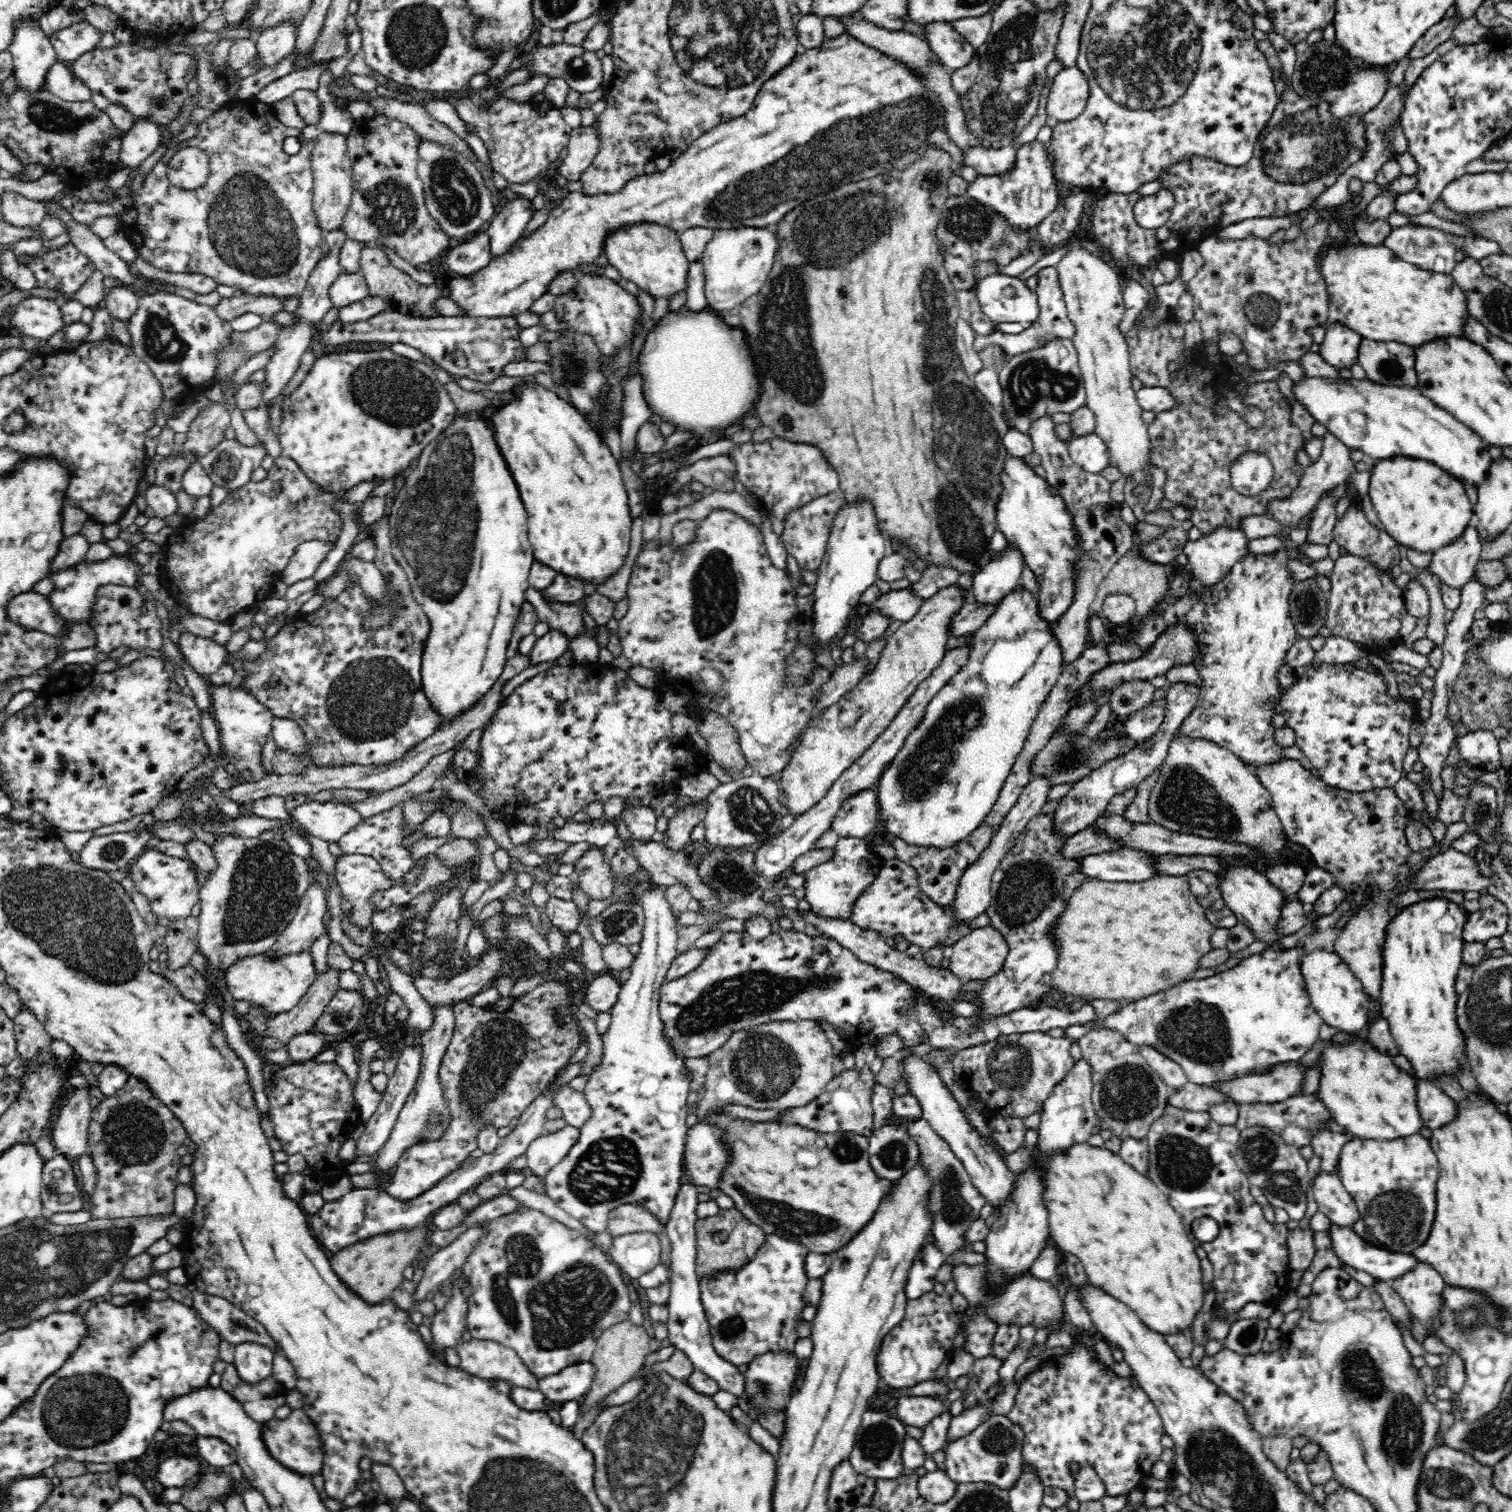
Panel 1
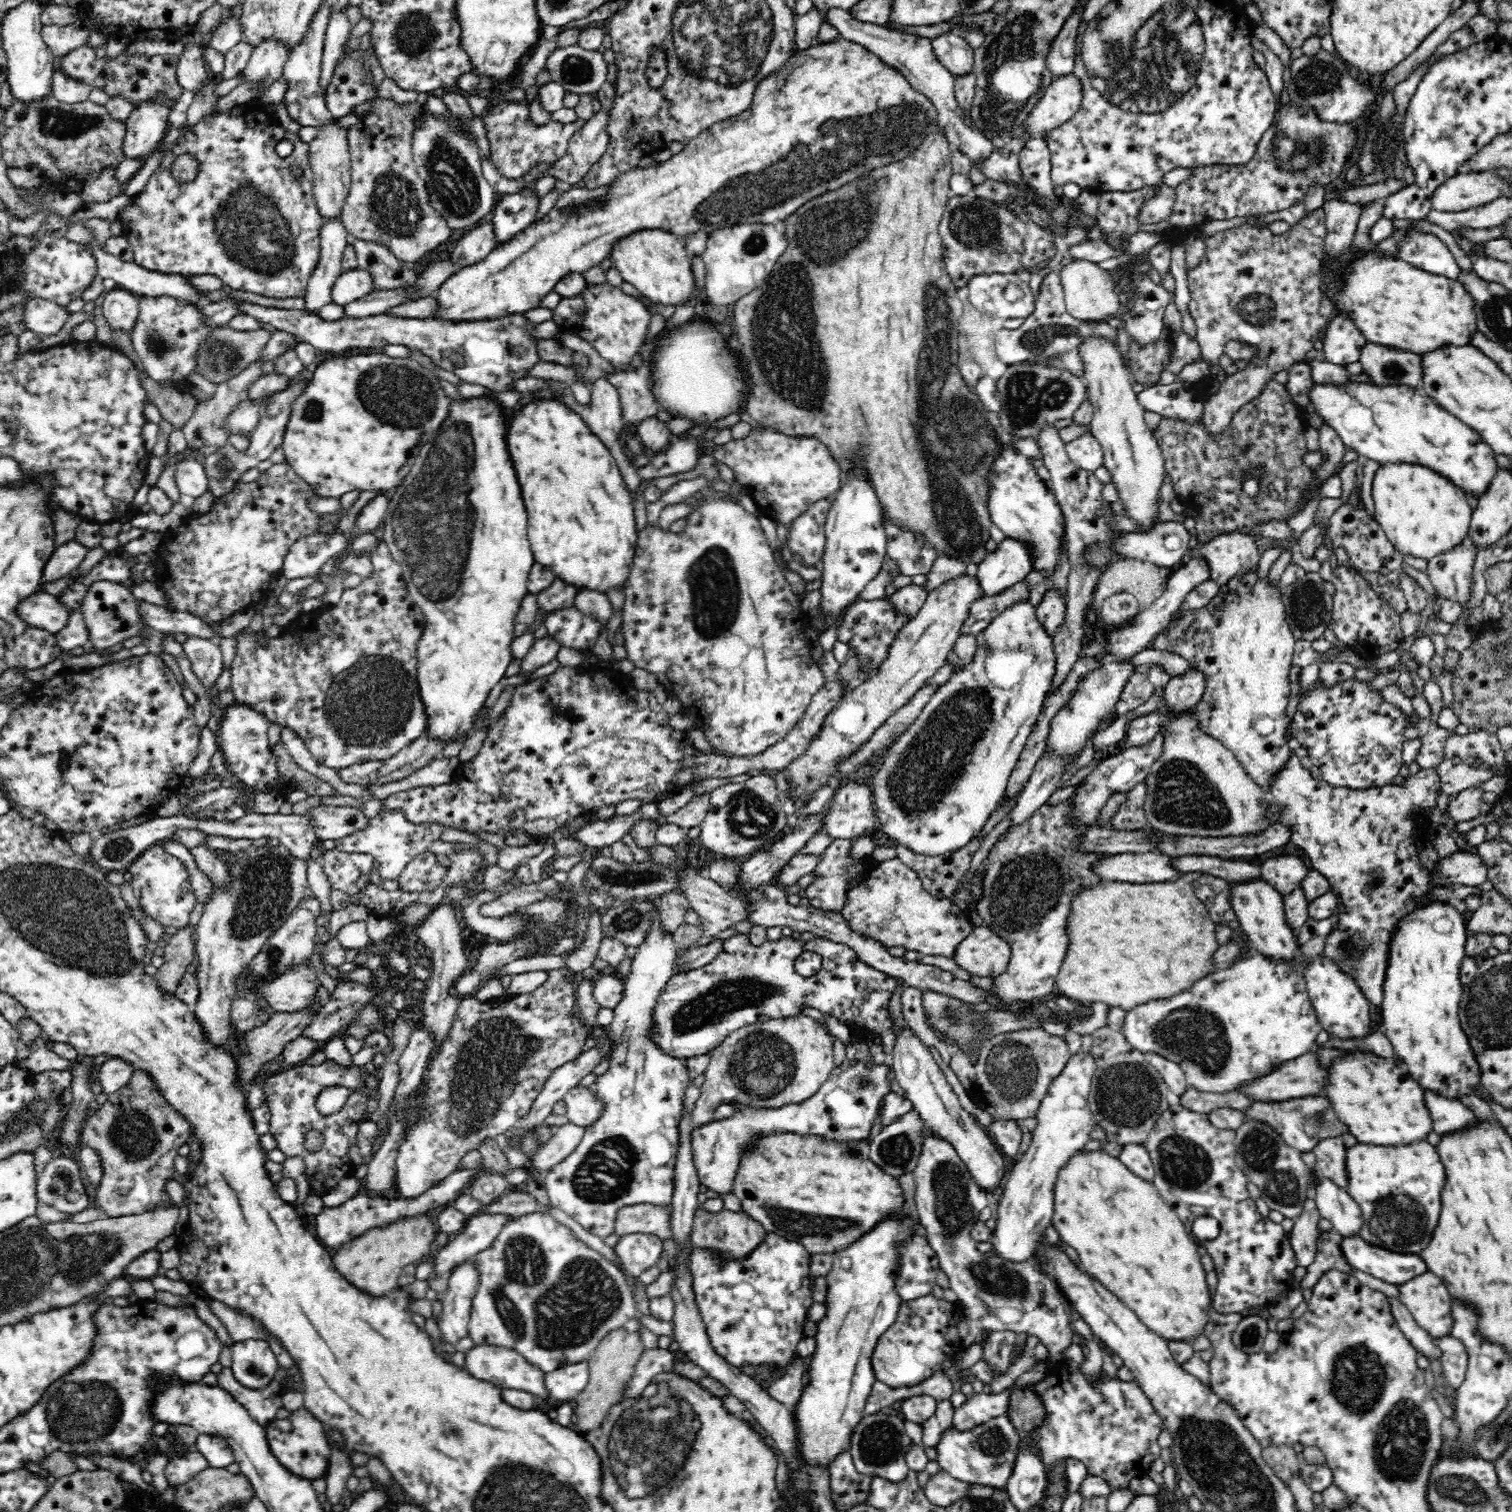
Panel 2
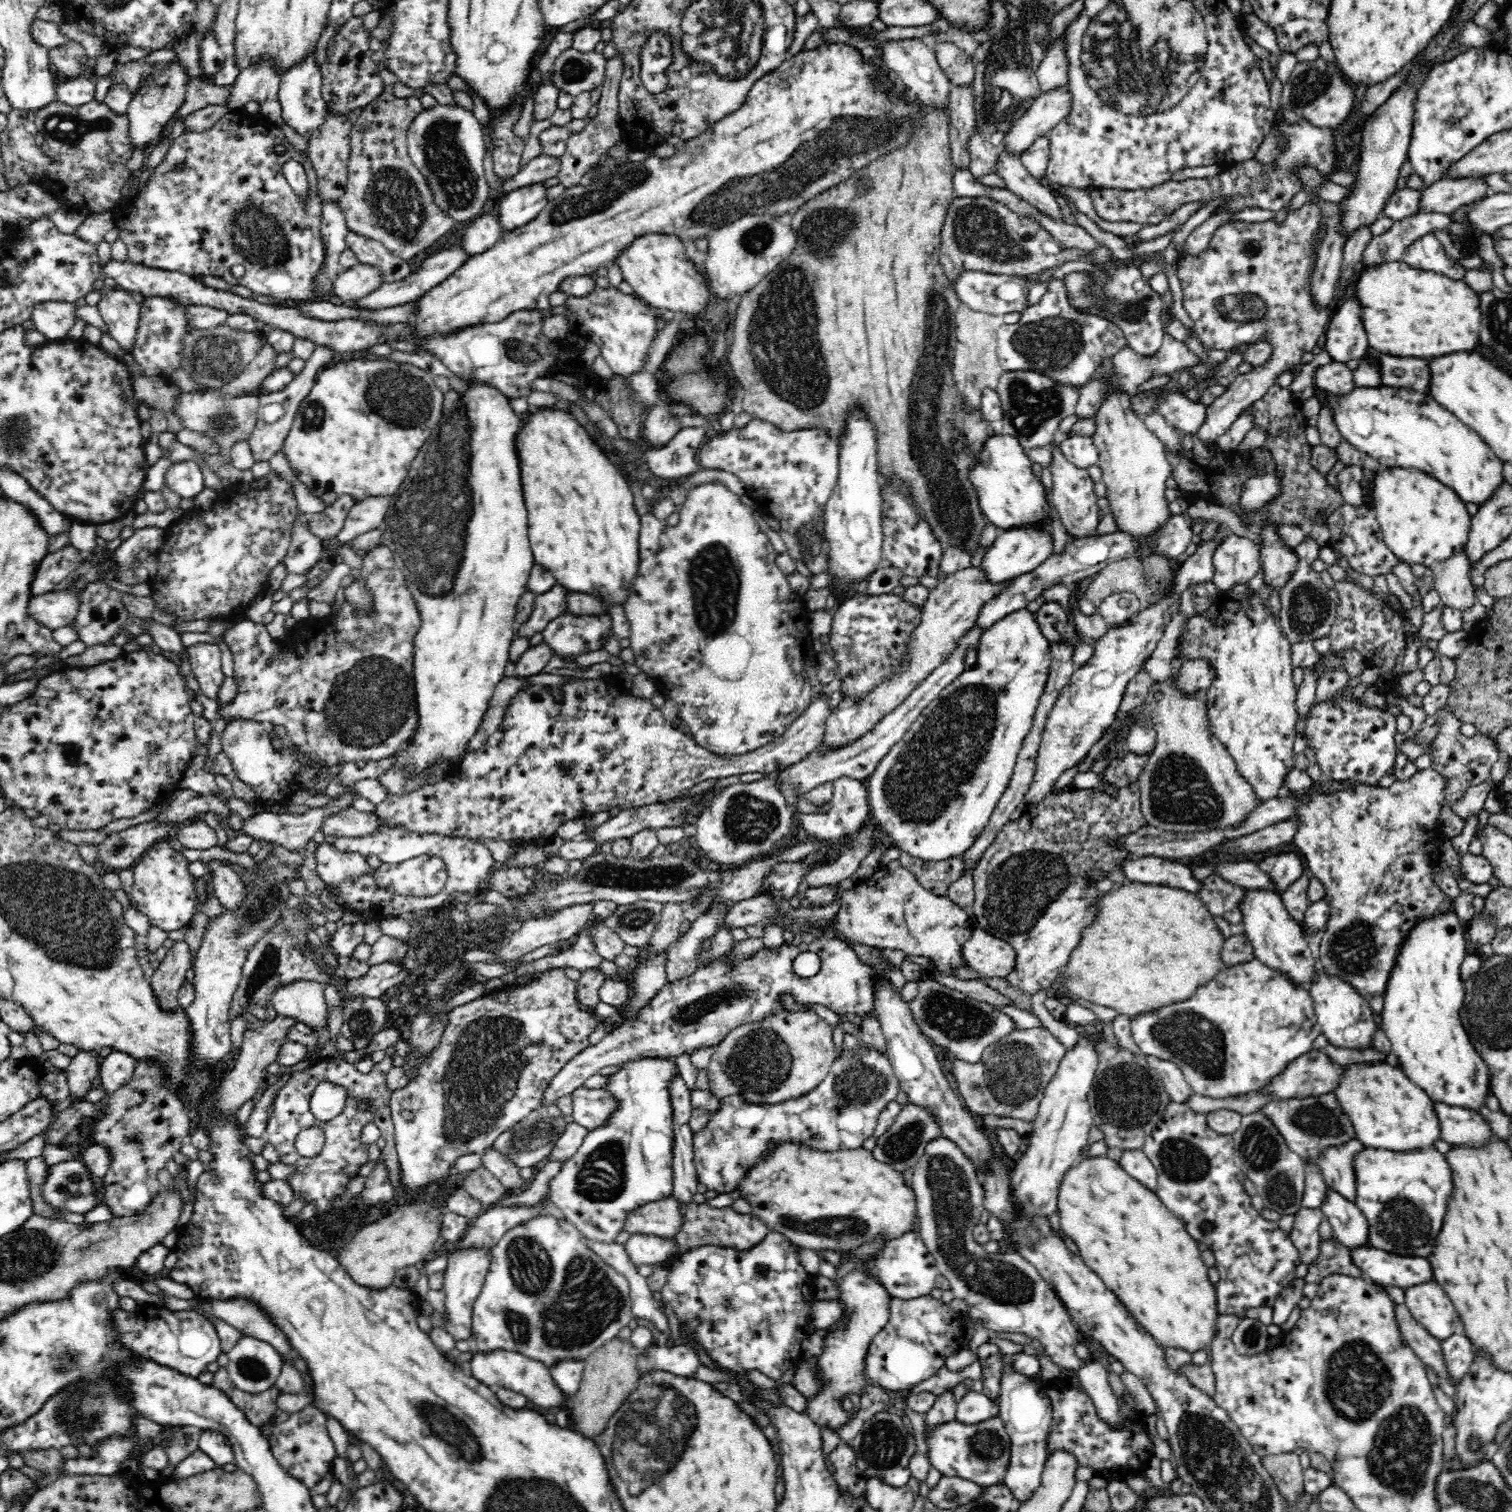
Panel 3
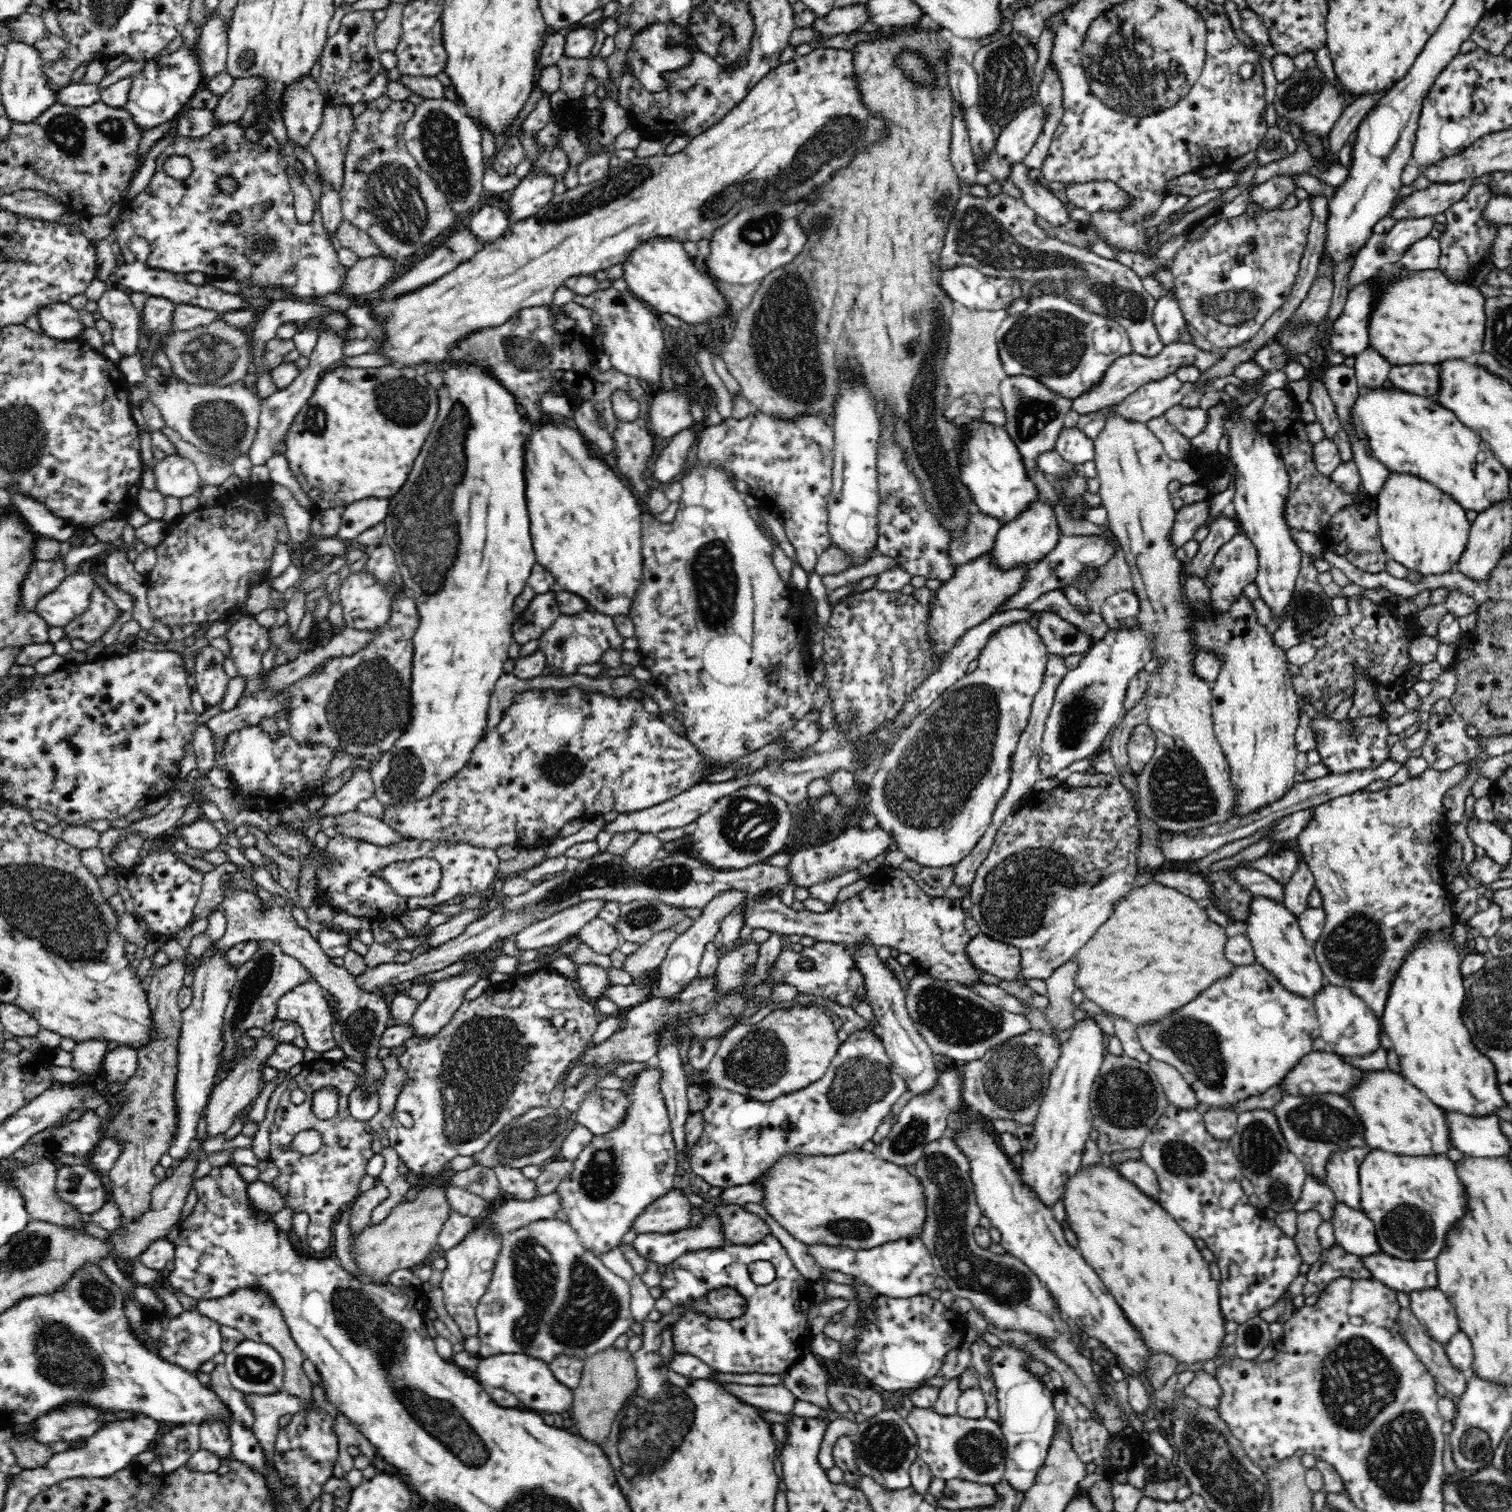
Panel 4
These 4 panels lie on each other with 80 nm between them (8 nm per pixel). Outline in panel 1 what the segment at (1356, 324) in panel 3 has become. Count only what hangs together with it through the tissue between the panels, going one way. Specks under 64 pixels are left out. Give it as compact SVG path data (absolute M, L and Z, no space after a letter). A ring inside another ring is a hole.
M1342 324L1329 325L1324 340L1319 345L1319 353L1329 365L1339 370L1349 369L1358 362L1359 342L1362 337Z

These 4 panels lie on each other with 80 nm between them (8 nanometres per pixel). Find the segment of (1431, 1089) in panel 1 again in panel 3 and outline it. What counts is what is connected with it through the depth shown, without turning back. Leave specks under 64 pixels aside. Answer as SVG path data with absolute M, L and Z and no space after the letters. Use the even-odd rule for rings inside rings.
M1433 1101L1433 1107L1438 1117L1439 1136L1446 1142L1479 1147L1492 1134L1486 1121L1474 1109L1440 1101Z

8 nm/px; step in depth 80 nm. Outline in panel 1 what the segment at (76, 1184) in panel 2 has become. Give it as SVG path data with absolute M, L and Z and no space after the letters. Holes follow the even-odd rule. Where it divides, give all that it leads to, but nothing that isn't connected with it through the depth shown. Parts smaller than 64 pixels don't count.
M58 1153L45 1162L42 1178L42 1202L48 1213L83 1210L84 1194L76 1183L71 1162L64 1155Z

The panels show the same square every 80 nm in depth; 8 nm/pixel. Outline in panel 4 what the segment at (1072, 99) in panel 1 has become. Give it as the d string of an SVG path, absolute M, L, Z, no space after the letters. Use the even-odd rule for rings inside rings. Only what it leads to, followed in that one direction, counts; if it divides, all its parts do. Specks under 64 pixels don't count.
M1038 100L1026 107L1001 130L996 138L996 151L1010 162L1021 161L1032 148L1044 124L1048 120L1048 109Z

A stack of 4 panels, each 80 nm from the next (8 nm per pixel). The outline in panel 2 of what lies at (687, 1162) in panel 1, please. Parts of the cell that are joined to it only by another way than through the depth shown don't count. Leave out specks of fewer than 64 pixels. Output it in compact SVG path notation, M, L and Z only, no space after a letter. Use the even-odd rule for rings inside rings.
M845 1059L843 1064L833 1070L829 1080L822 1084L818 1092L801 1105L756 1109L743 1104L734 1104L738 1110L732 1118L694 1127L689 1132L689 1139L694 1171L700 1184L720 1195L730 1193L739 1158L760 1133L794 1131L831 1139L868 1138L870 1129L880 1114L885 1094L892 1091L889 1089L886 1073L885 1065L876 1066L873 1061L862 1064L855 1059L852 1061Z

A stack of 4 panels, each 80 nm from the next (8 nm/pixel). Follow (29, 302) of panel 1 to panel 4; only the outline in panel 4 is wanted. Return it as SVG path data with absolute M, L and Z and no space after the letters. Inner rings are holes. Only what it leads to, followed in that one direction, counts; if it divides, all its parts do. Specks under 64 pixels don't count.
M53 302L38 309L36 316L40 322L40 331L50 339L60 341L82 339L81 311L70 303Z

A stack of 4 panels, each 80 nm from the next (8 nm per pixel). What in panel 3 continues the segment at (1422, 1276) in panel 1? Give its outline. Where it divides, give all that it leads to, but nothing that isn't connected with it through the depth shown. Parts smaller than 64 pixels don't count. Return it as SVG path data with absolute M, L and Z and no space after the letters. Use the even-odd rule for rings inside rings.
M1436 1279L1408 1285L1404 1289L1404 1302L1416 1322L1434 1338L1442 1340L1456 1333L1463 1334L1460 1315Z

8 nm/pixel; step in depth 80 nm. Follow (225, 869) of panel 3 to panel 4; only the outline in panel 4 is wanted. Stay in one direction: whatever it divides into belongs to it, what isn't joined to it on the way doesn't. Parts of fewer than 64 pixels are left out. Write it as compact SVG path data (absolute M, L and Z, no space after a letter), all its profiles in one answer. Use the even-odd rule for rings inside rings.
M307 859L305 868L302 869L301 877L299 877L297 892L297 900L293 901L293 907L276 906L270 910L262 908L262 900L257 895L240 888L238 884L234 884L234 880L230 876L224 876L222 888L224 888L224 898L222 898L222 906L226 916L227 928L225 934L220 940L214 942L214 946L218 950L222 948L232 948L240 942L248 942L248 940L272 940L280 942L282 949L291 956L304 964L313 976L310 980L318 981L328 993L337 999L340 1014L340 1030L342 1030L342 1038L339 1047L345 1056L352 1060L365 1064L364 1073L358 1073L358 1088L350 1094L349 1109L352 1116L358 1120L368 1120L375 1115L378 1110L379 1096L375 1089L375 1080L381 1079L385 1075L385 1070L381 1065L381 1059L378 1058L380 1036L384 1034L384 1030L388 1028L388 1018L390 1018L391 1010L389 1009L389 1000L384 998L381 993L370 994L362 992L355 983L355 977L352 977L346 968L334 966L331 958L321 948L317 939L314 939L310 933L298 926L297 921L293 918L293 908L307 910L318 897L317 880L315 878L315 868Z

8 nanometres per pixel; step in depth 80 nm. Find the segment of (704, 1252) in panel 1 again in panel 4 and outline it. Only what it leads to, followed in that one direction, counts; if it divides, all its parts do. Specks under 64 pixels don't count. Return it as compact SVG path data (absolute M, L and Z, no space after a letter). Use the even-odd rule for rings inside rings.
M705 1202L700 1208L689 1206L690 1222L687 1228L696 1228L704 1218L715 1216L721 1222L721 1231L726 1244L736 1246L752 1246L760 1242L770 1228L756 1213L746 1211L746 1208L738 1205L714 1206L712 1202Z

